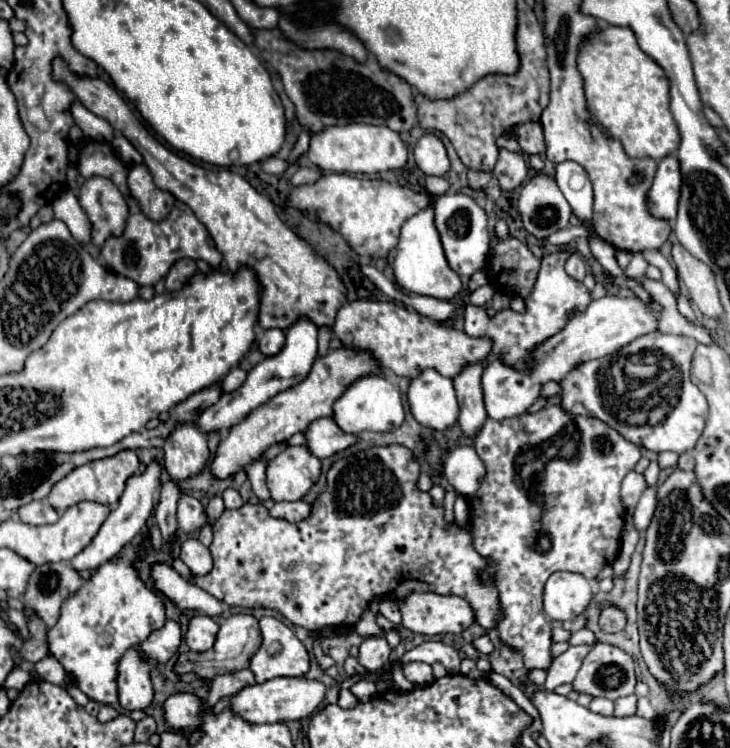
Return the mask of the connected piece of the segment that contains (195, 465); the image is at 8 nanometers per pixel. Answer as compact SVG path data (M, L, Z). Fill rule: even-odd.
M194 424L176 426L164 442L164 468L172 480L186 480L204 470L210 450L204 432Z

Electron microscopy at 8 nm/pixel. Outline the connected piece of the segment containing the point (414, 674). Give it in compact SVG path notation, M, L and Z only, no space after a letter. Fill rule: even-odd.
M408 662L404 666L404 676L406 676L406 680L410 680L418 688L430 686L434 682L432 666L430 664L424 664L424 662Z

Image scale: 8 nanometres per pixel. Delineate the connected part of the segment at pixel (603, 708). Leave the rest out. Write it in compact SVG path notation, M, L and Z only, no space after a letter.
M594 698L590 702L590 710L596 712L596 714L602 714L602 716L614 716L614 702L608 700L608 698Z

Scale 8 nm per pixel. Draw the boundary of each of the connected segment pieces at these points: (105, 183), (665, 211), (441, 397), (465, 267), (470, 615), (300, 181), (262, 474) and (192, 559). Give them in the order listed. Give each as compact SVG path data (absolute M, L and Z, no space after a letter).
M96 176L86 180L78 192L78 202L92 224L90 242L94 246L100 248L104 238L110 234L122 234L128 216L128 204L108 178Z
M668 156L660 160L654 184L650 188L650 212L656 218L674 220L680 200L680 188L682 188L682 174L678 158Z
M428 368L408 388L408 404L414 418L428 430L444 432L458 420L458 402L452 380Z
M444 194L436 198L434 214L450 268L460 276L472 276L474 272L482 270L490 256L490 234L486 212L474 202L474 198L466 194Z
M412 592L398 602L402 626L418 634L458 634L474 622L474 612L464 598L434 592Z
M301 167L300 170L292 176L290 184L292 184L292 186L312 184L312 182L316 182L320 176L322 176L322 172L320 172L320 170L316 170L316 168Z
M258 460L250 468L246 468L246 474L252 482L252 490L260 500L270 500L270 490L266 486L266 466L268 460Z
M190 538L182 544L180 560L192 570L194 576L206 576L212 570L212 556L206 546L202 546L196 538Z

